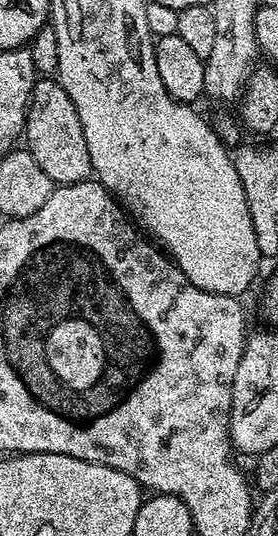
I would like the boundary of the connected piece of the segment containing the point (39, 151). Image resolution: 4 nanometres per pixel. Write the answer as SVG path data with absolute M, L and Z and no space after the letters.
M38 79L33 84L23 141L35 163L47 171L54 186L90 180L93 168L91 155L87 155L87 139L83 139L83 123L79 123L79 111L75 111L75 103L71 103L71 95L67 95L60 81Z

